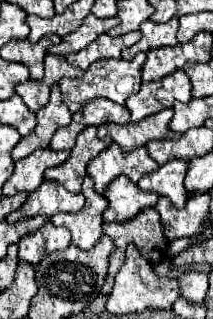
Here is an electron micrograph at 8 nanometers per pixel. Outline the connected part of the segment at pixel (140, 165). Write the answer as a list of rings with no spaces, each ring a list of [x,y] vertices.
[[[115,143],[105,149],[101,155],[97,155],[89,167],[87,167],[87,175],[93,177],[95,181],[95,191],[97,193],[105,193],[107,185],[117,179],[119,175],[127,175],[133,183],[137,183],[143,175],[157,171],[159,165],[149,157],[145,147],[139,147],[131,153],[123,153]]]

